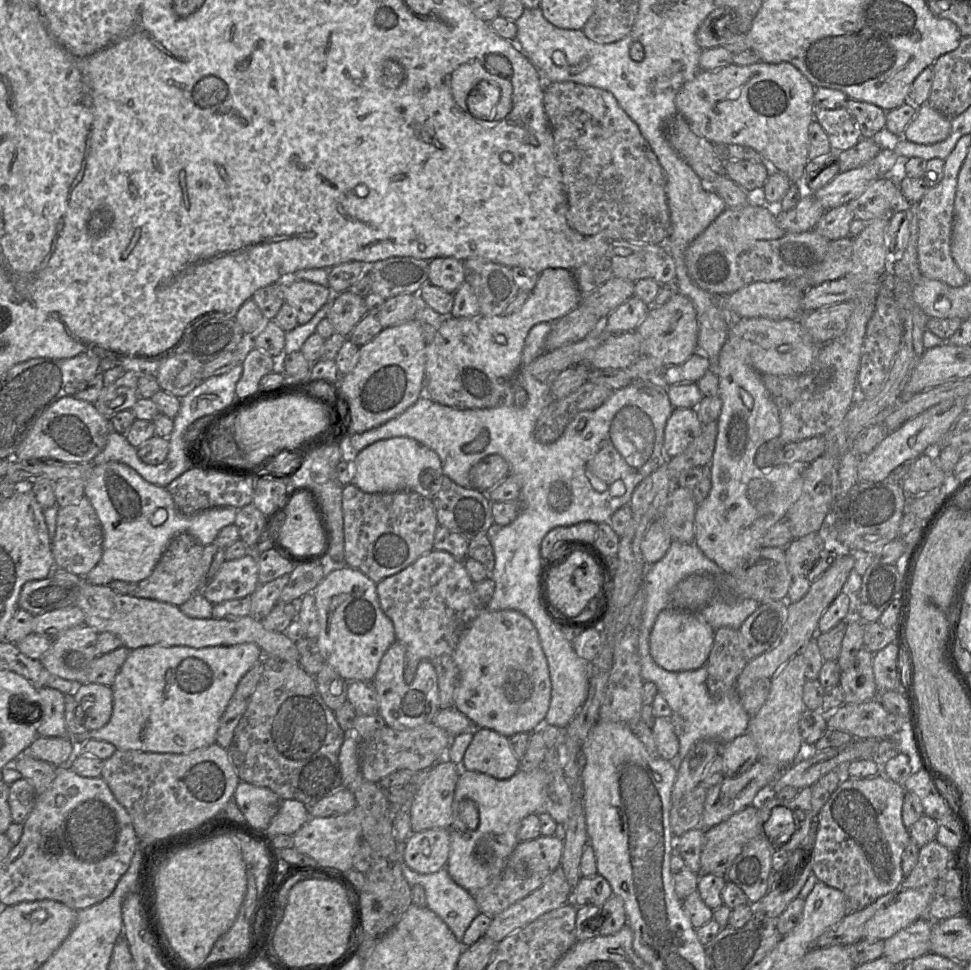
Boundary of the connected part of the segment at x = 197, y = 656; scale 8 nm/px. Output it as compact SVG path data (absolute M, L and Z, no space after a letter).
M254 643L212 646L195 649L188 646L152 645L131 650L111 685L113 712L109 722L98 730L73 737L75 745L87 740L106 741L121 751L188 754L216 743L220 718L236 691L241 678L264 653Z

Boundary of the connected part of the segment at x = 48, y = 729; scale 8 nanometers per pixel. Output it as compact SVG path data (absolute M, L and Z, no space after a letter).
M50 687L38 689L40 716L28 717L30 722L39 720L37 728L40 737L65 737L65 700L64 694Z

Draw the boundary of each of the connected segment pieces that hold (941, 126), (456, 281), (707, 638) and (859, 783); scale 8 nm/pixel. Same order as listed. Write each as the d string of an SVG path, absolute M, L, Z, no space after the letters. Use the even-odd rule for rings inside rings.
M926 102L917 109L901 138L917 144L934 144L946 139L950 131L951 119Z
M453 257L431 259L428 281L446 292L454 293L465 282L463 261Z
M667 607L659 613L651 630L651 657L657 665L667 671L696 670L706 665L714 640L714 631L700 612Z
M884 774L870 778L843 777L817 815L818 829L811 852L812 873L818 881L840 890L846 897L846 913L860 911L896 890L904 879L902 855L910 840L902 821L905 789Z

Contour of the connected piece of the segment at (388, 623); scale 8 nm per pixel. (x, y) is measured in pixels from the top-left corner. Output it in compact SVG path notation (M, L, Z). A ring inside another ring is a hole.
M346 565L342 568L328 569L323 580L311 592L315 598L320 625L320 631L316 638L319 651L325 663L333 667L342 678L349 682L372 682L383 655L396 641L393 623L380 607L376 586L377 584L361 571Z

